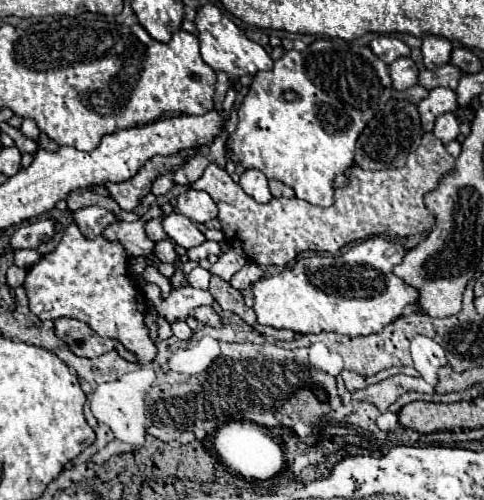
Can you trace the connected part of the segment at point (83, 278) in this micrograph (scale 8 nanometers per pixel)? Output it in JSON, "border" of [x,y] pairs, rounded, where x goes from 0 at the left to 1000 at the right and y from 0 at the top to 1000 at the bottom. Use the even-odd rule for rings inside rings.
{"border":[[[143,450],[130,466],[126,486],[97,510],[89,510],[60,542],[56,558],[48,566],[56,594],[60,594],[60,618],[72,626],[85,642],[93,638],[122,638],[122,634],[151,634],[163,642],[176,642],[200,670],[246,678],[271,706],[283,710],[287,726],[312,726],[324,710],[320,686],[308,678],[304,654],[295,646],[300,630],[300,590],[275,570],[271,550],[262,546],[262,510],[246,486],[225,486],[209,470],[192,482],[176,478],[159,450]]]}

